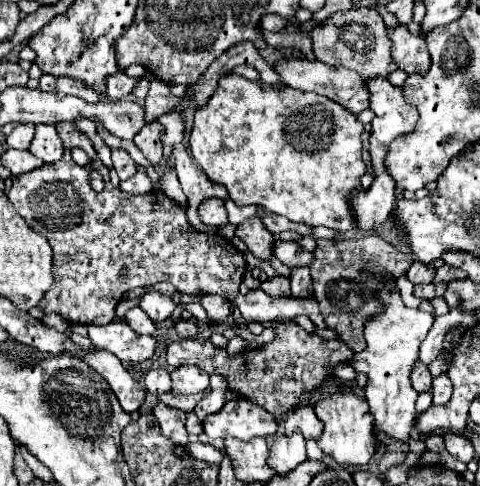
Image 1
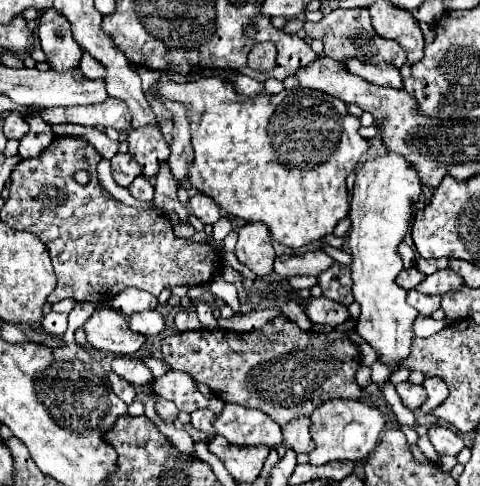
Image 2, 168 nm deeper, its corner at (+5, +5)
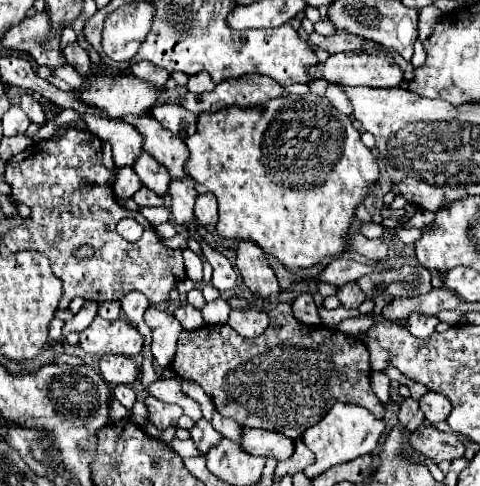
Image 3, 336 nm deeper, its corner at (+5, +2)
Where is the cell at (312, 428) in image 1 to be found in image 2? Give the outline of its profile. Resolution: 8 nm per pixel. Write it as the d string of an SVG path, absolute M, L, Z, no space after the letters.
M303 416L303 418L293 420L293 424L287 424L283 428L283 436L285 436L285 444L281 448L277 448L279 458L283 458L287 450L293 450L295 454L313 452L313 440L309 434L309 418Z

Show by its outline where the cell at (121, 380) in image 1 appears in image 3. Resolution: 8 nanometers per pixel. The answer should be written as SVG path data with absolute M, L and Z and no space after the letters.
M117 385L115 389L113 389L113 395L115 395L115 399L125 407L125 409L133 409L133 403L135 403L135 393L133 393L133 389L129 387L129 385Z

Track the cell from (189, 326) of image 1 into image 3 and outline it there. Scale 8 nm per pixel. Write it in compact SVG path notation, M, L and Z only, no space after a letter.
M181 305L175 311L175 317L183 325L185 331L195 331L197 327L203 327L205 325L205 321L201 317L201 311L195 309L195 307L191 307L191 305Z

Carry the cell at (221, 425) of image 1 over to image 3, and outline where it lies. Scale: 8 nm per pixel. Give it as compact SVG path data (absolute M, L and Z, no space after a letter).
M243 427L239 445L243 451L251 455L263 455L263 457L275 457L275 459L289 459L293 455L293 439L275 431Z

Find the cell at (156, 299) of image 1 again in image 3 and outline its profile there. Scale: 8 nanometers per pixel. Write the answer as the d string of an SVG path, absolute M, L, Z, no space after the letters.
M139 291L127 293L121 301L121 309L127 315L127 321L131 325L135 325L137 329L139 329L139 325L145 325L143 323L143 313L147 311L147 307L149 307L149 299Z

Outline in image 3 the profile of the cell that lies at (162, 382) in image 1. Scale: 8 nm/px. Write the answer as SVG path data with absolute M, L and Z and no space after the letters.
M103 355L99 361L99 373L111 385L119 385L119 383L129 385L137 381L137 377L141 375L135 359L125 355Z

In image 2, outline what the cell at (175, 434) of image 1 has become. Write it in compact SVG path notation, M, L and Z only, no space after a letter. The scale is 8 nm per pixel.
M159 398L159 400L157 400L155 408L157 408L159 416L161 416L165 422L173 422L173 420L177 418L177 414L179 414L177 406L175 406L173 402L167 402L167 400L163 400L163 398Z

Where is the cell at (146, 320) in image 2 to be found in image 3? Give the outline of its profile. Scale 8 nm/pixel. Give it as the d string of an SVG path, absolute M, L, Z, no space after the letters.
M151 305L149 311L145 311L145 323L153 333L151 351L155 361L161 367L169 367L175 355L175 345L179 339L179 333L183 331L181 323L173 315L169 315L165 309Z

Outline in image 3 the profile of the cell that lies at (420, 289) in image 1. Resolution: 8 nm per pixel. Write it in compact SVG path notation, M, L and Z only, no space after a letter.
M417 313L409 315L409 331L411 331L411 335L421 337L421 339L431 337L437 323L439 323L439 319L435 315L417 315Z

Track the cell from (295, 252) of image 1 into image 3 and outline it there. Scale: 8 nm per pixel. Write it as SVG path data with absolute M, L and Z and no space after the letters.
M337 257L315 279L321 281L321 283L331 283L335 287L341 287L347 281L357 281L359 277L369 275L373 271L383 271L383 265L373 265L371 267L371 265L363 265L363 263L345 259L345 257Z

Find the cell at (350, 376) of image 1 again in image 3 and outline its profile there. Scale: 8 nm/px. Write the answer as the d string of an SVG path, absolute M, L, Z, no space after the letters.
M373 371L371 373L371 389L381 403L389 401L389 377L383 371Z

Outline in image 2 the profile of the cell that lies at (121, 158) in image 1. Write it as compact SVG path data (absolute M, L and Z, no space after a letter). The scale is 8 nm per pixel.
M115 154L110 161L113 179L123 188L127 188L141 174L141 168L137 168L137 162L129 154Z

